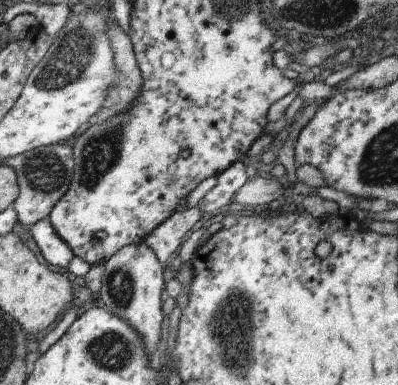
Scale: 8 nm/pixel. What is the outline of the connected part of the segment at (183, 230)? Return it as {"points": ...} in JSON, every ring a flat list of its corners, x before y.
{"points":[[197,205,192,209,178,210,158,225,144,242,154,250,162,265,168,265,188,231,194,230,201,224,203,220,201,216,202,212]]}

